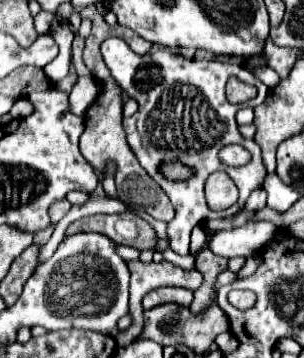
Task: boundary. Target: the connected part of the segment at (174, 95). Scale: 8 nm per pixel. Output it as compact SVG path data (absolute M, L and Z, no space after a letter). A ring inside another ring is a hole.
M107 38L105 44L101 44L101 54L105 64L111 70L111 76L121 82L123 90L137 100L139 110L135 112L135 126L141 136L141 166L151 174L161 188L169 194L171 200L175 200L175 218L169 222L167 234L171 240L171 250L177 254L189 252L189 234L195 224L205 222L209 218L223 218L233 215L243 208L247 196L257 190L265 180L265 166L261 162L261 148L253 140L245 140L239 134L235 114L239 108L249 106L255 108L261 104L267 96L267 86L259 82L249 70L245 70L241 64L233 62L221 62L221 60L197 60L197 58L185 58L181 54L173 54L169 50L157 50L149 54L137 54L133 52L125 40L121 38ZM231 76L241 76L241 82L253 84L259 88L259 94L253 98L253 102L245 102L241 106L233 106L225 98L225 84ZM227 144L241 144L245 146L253 158L249 164L241 168L225 166L219 160L219 150ZM165 162L183 162L185 166L193 168L193 176L187 180L167 180L161 174L161 166ZM223 170L231 176L231 180L239 188L239 200L235 206L228 210L209 210L203 194L203 184L211 172Z

